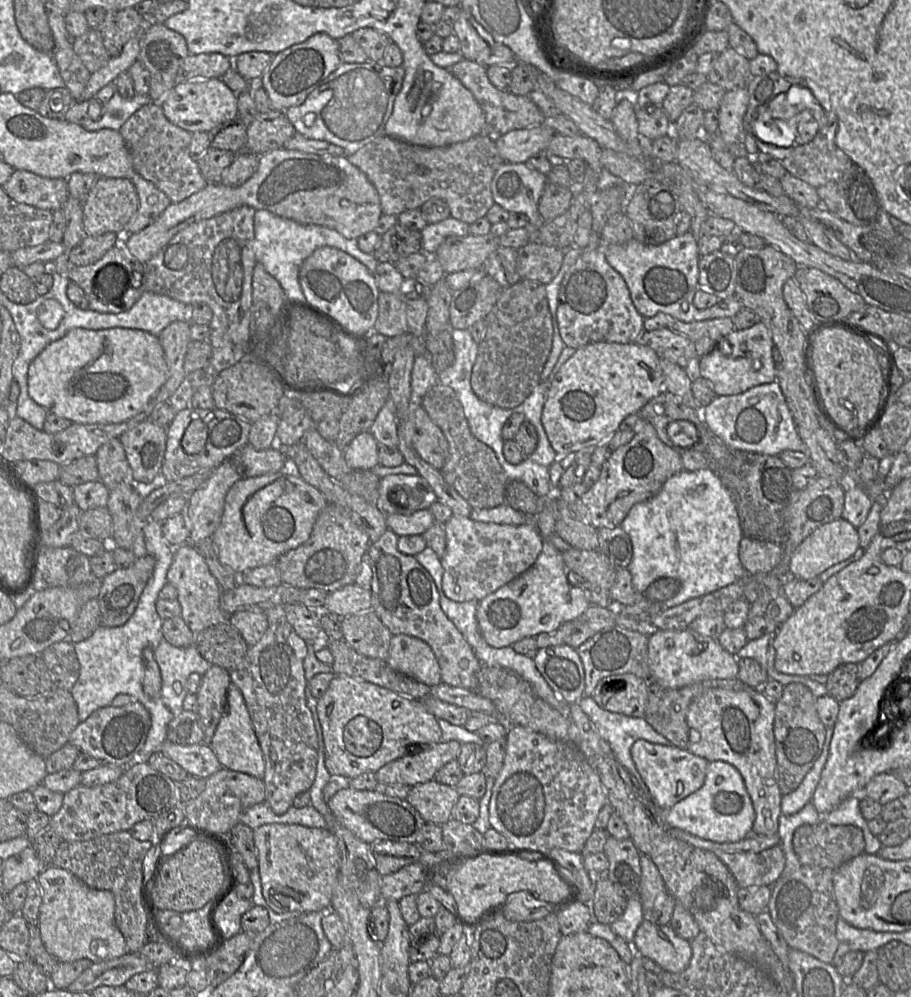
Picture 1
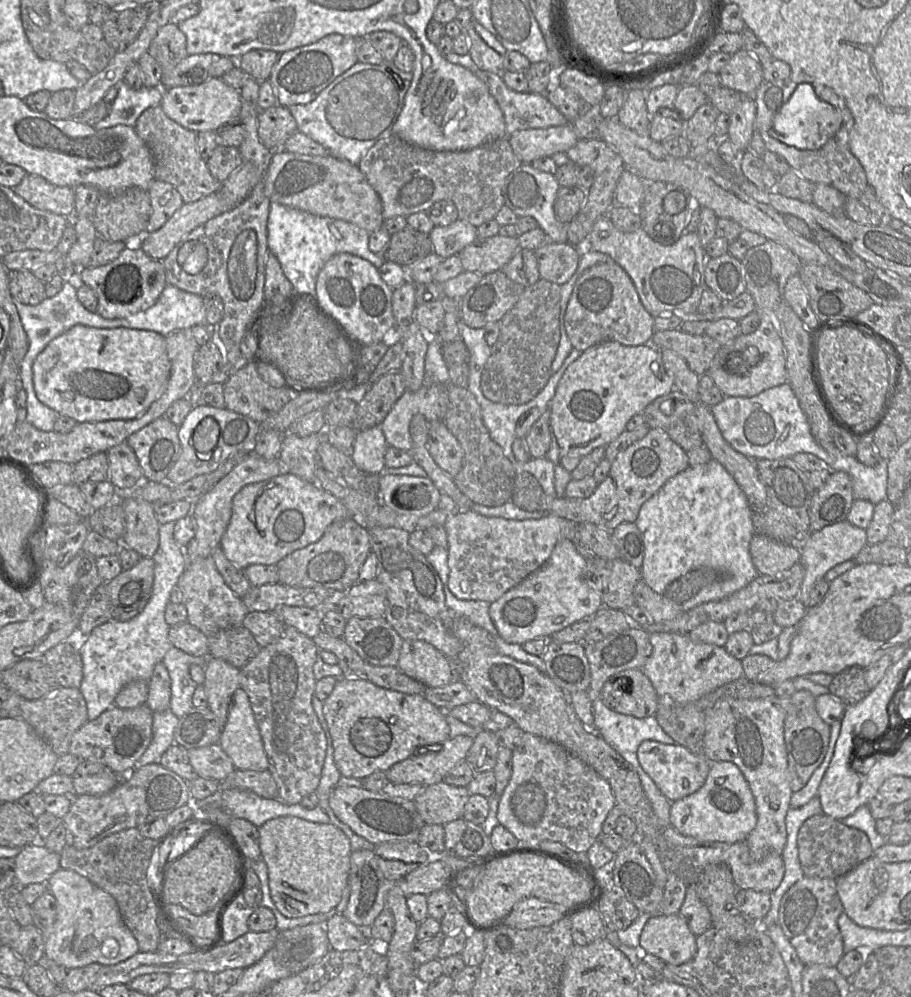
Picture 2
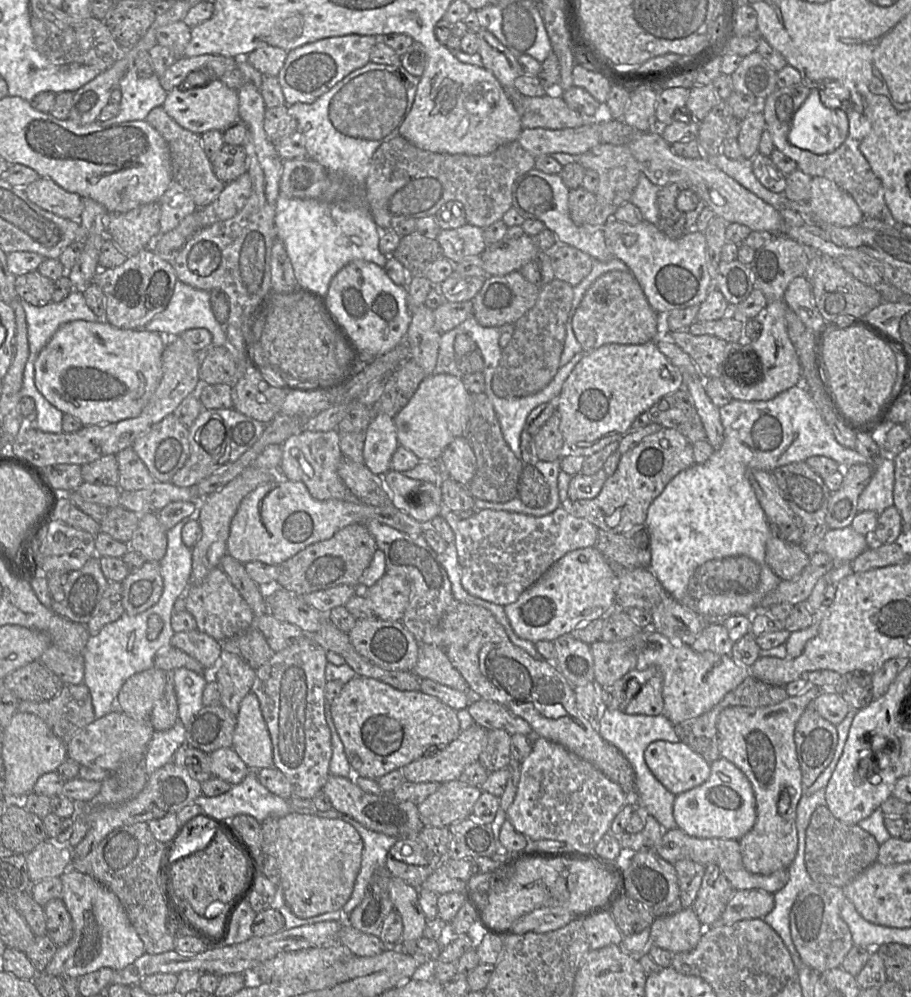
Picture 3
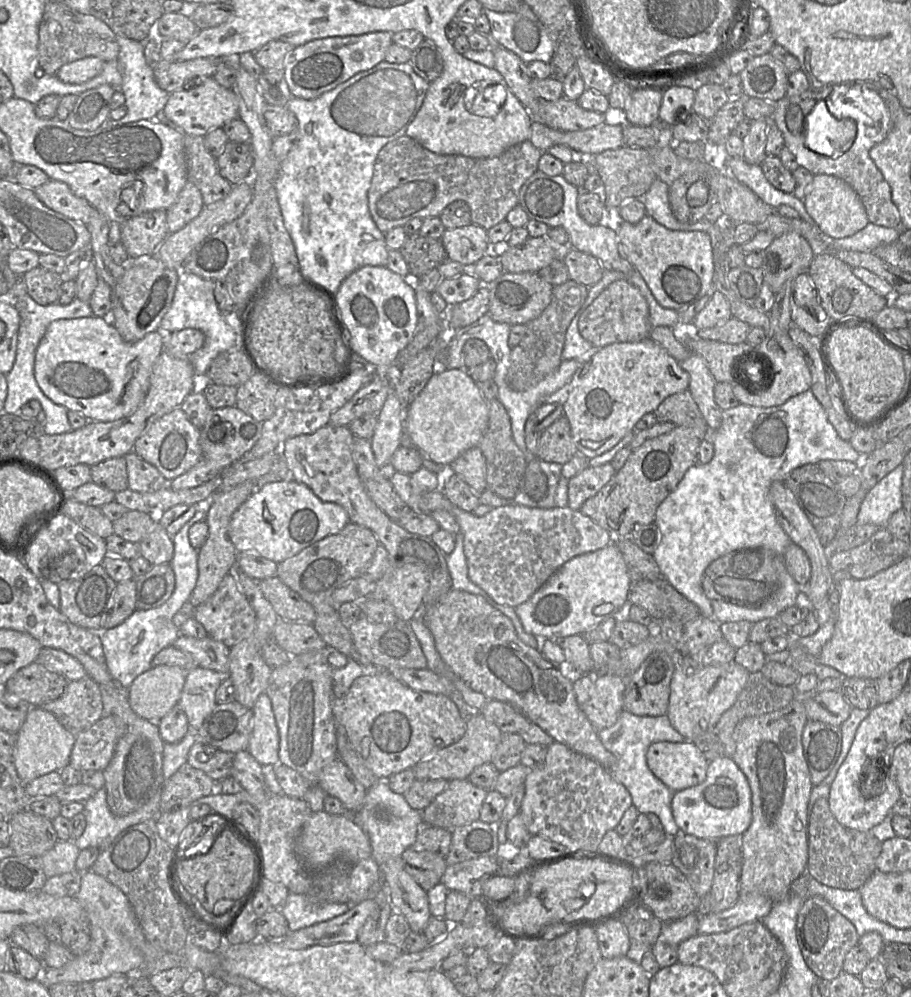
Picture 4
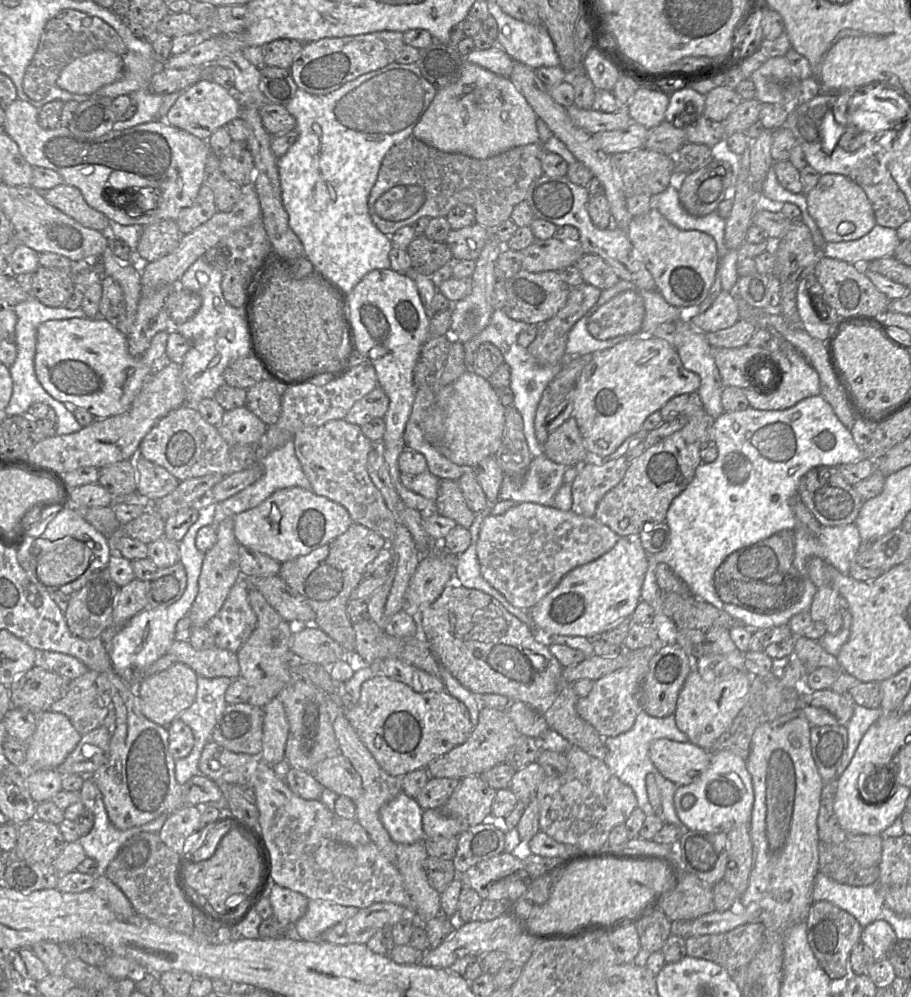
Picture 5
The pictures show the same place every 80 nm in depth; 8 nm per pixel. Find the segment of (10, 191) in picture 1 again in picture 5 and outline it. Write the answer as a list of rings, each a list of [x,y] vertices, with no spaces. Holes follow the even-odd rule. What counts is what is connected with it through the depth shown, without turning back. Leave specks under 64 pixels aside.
[[[63,183],[42,194],[49,204],[80,224],[97,231],[108,232],[110,220],[103,213],[90,207],[75,186]]]

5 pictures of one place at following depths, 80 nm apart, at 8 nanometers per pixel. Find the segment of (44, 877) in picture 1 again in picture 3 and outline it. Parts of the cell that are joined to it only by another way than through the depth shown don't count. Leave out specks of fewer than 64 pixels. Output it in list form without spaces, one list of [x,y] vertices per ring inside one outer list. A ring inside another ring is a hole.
[[[71,868],[59,878],[63,885],[61,899],[71,916],[73,934],[66,944],[58,947],[44,970],[47,974],[79,979],[104,967],[123,969],[146,953],[143,941],[115,893],[92,876]]]

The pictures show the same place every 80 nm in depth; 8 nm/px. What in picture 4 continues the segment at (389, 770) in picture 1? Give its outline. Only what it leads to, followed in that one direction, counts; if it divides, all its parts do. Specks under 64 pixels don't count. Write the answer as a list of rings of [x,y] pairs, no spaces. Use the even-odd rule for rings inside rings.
[[[479,711],[466,720],[466,732],[460,740],[434,752],[411,768],[416,780],[467,779],[476,767],[491,762],[492,756],[500,743],[502,731],[495,724],[486,720]]]

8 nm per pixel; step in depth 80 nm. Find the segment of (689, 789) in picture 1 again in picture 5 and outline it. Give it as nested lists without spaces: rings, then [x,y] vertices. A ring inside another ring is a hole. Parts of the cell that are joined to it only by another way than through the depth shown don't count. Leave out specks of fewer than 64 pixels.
[[[658,739],[651,744],[650,759],[664,778],[680,787],[700,778],[710,764],[711,754],[690,742]]]

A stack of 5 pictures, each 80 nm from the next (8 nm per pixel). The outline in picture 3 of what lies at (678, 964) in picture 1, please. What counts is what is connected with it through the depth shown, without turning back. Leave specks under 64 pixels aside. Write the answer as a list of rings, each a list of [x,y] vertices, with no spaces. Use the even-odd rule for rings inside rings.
[[[692,908],[662,917],[656,917],[650,926],[651,945],[673,954],[694,949],[704,928]]]

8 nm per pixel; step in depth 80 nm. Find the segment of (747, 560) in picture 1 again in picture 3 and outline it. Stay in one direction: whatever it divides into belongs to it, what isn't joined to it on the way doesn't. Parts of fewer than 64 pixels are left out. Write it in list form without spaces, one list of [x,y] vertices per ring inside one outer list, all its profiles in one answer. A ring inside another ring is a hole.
[[[771,536],[766,542],[765,563],[782,580],[799,577],[809,563],[809,556],[797,544]]]

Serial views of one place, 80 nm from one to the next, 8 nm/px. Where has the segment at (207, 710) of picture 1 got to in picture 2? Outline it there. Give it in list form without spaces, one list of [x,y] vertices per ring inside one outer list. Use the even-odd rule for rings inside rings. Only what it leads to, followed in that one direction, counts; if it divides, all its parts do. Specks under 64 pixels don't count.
[[[207,658],[204,675],[203,688],[208,707],[223,729],[231,707],[233,693],[240,688],[240,669],[224,660]]]

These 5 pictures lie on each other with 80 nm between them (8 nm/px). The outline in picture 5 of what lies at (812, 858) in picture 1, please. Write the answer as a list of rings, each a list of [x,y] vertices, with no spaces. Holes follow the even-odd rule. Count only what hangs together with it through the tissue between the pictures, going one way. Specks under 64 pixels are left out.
[[[837,781],[826,782],[820,796],[817,817],[818,870],[831,880],[849,886],[878,884],[883,838],[875,834],[854,834],[844,830],[835,816],[833,804]]]

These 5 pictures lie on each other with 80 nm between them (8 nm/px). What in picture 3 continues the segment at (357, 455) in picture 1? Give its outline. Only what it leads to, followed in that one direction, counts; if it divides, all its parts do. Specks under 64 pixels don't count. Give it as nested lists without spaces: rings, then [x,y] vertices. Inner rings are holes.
[[[376,414],[365,430],[363,464],[372,473],[383,476],[391,469],[391,457],[398,446],[393,417]]]

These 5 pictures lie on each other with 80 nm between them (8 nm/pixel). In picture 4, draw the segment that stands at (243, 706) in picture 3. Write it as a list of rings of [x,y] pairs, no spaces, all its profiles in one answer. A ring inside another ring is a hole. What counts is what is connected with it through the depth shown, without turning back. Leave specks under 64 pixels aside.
[[[261,694],[254,707],[253,729],[247,751],[263,766],[279,761],[279,731],[270,698]]]

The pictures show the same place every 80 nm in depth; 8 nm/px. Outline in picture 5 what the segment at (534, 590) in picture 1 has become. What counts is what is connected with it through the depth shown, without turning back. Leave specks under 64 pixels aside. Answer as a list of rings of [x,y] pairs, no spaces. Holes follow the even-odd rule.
[[[639,535],[619,537],[607,553],[568,572],[559,584],[530,609],[537,628],[547,634],[585,636],[595,638],[619,621],[631,617],[641,599],[641,589],[649,567],[649,554],[643,548]]]

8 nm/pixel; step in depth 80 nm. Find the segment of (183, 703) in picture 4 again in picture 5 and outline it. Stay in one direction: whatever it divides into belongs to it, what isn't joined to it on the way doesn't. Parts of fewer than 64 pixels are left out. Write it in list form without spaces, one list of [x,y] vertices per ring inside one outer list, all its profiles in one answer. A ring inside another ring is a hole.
[[[197,677],[197,692],[193,704],[179,715],[179,719],[193,730],[195,743],[200,742],[206,744],[212,741],[212,730],[222,715],[224,709],[228,705],[225,701],[225,692],[234,679],[227,677],[206,678]]]

